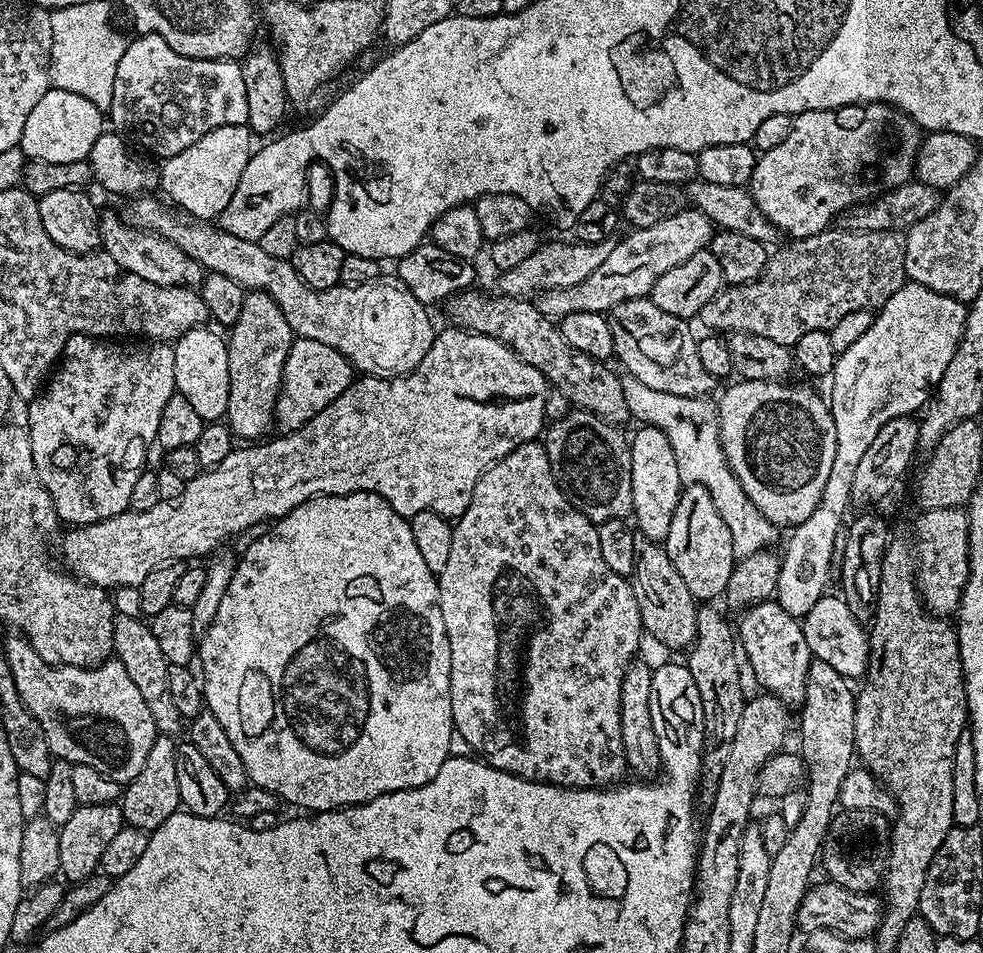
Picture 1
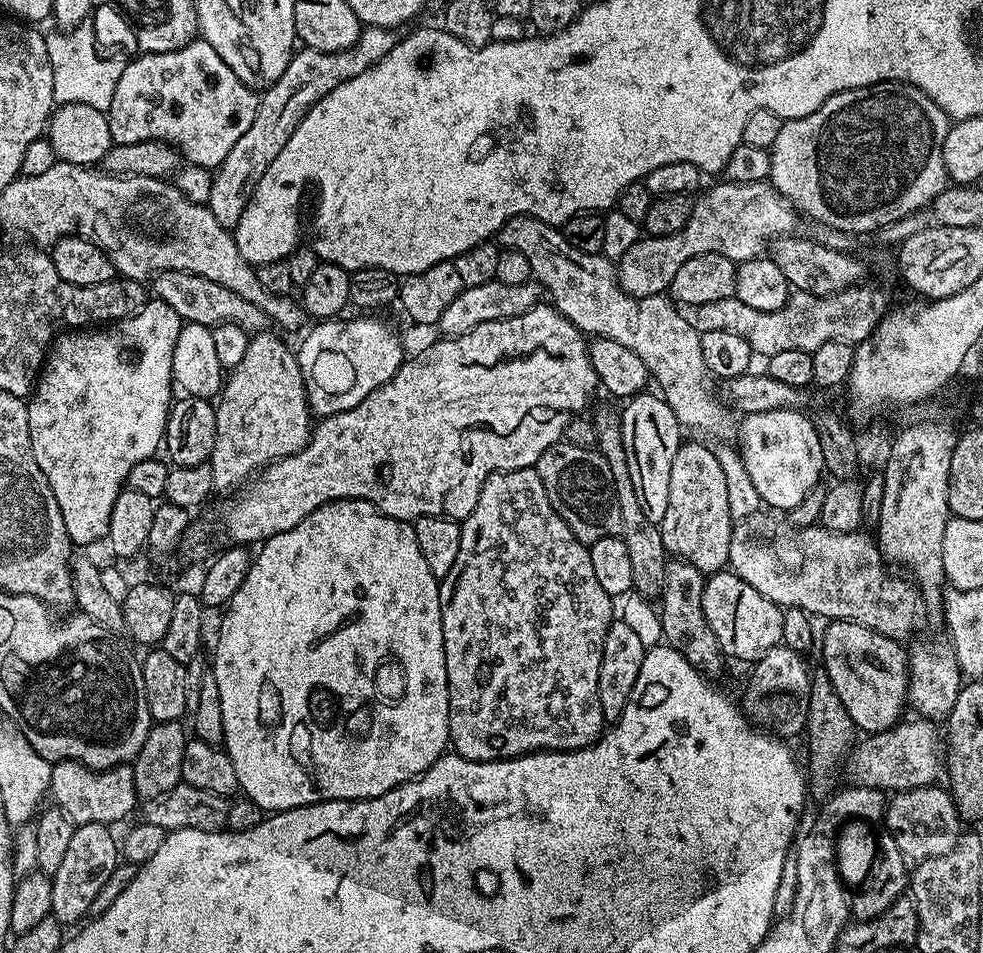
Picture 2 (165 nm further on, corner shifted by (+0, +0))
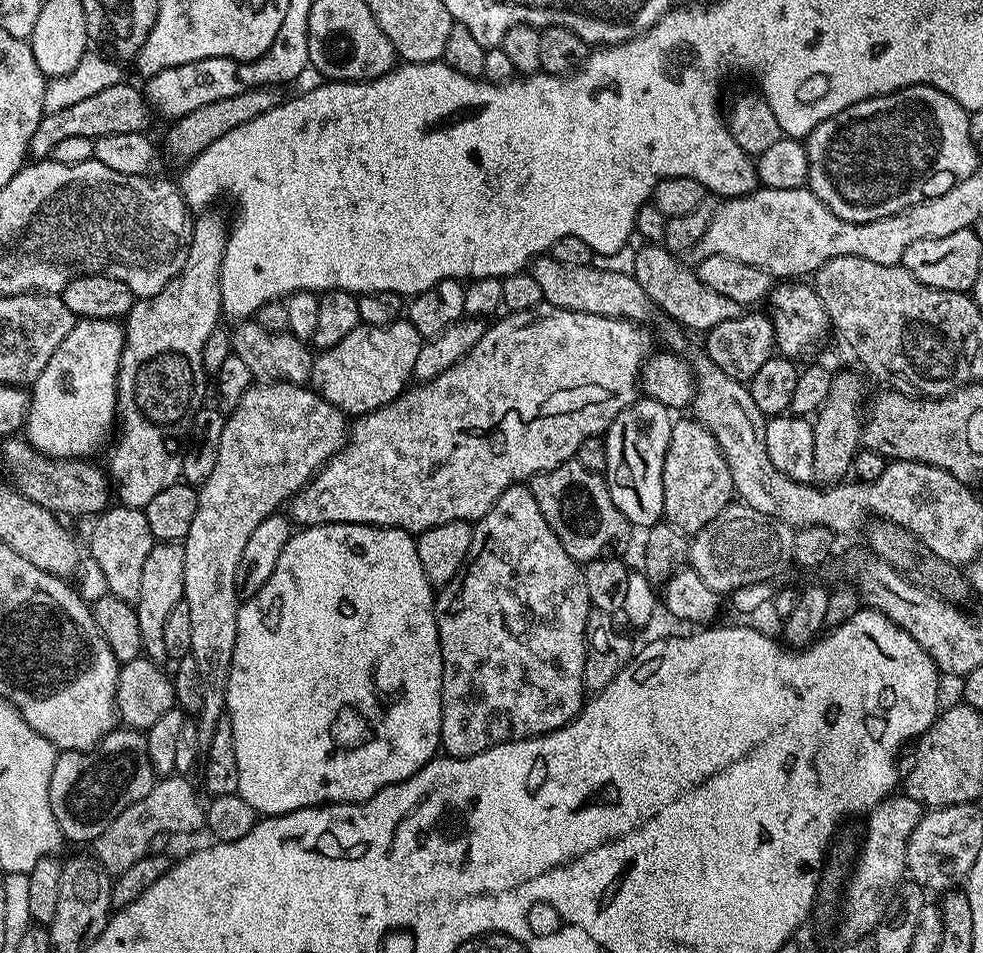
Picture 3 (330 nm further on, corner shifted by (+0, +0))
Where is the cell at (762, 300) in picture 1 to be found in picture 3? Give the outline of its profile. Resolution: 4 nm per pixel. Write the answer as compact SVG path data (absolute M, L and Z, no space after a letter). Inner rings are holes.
M645 243L644 249L632 260L630 275L646 290L653 305L668 315L669 321L675 322L685 330L706 334L721 322L730 322L730 318L738 318L742 314L742 306L738 302L730 302L730 298L718 294L718 290L710 290L706 282L696 276L691 267L683 264L683 259L677 258L667 248L659 244Z

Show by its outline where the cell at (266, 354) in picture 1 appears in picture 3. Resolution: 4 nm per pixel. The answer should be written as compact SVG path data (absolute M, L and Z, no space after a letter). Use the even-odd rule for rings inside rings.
M256 382L251 388L242 394L242 398L236 403L236 407L227 413L224 429L222 430L222 442L218 442L218 462L214 470L210 473L210 478L206 478L204 484L199 485L198 510L194 514L194 522L190 522L190 534L182 541L184 553L186 554L186 574L184 575L184 601L186 606L190 606L190 655L194 662L198 662L198 674L202 674L202 710L195 717L195 724L198 732L198 746L201 750L207 750L210 746L210 738L214 738L214 730L220 720L226 716L226 682L230 682L230 662L234 658L234 638L236 637L236 627L238 626L238 597L236 595L236 579L238 578L238 562L242 562L242 550L246 550L246 541L250 534L258 527L258 522L262 518L273 515L277 511L279 504L287 505L292 497L344 447L350 431L349 421L345 413L339 408L335 408L330 402L326 402L320 397L319 392L303 384L285 384L283 382Z

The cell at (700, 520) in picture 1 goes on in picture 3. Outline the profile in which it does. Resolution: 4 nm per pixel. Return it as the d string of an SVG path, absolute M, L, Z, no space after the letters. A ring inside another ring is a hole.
M689 418L689 420L677 419L672 425L670 434L670 446L666 450L664 459L664 469L662 470L662 494L664 495L664 520L667 523L678 526L686 534L695 534L706 526L723 508L728 507L734 500L734 489L730 478L730 466L726 466L726 458L710 430L702 426L699 420Z

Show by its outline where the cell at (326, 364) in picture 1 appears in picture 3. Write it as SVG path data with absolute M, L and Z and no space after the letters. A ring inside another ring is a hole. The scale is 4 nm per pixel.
M406 318L384 328L359 323L336 346L323 349L313 359L311 383L322 399L349 417L365 416L398 399L409 387L421 343L418 330Z

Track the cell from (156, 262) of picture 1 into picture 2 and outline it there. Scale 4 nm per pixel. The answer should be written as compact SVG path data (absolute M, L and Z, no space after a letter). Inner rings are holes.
M158 272L151 284L156 291L155 299L166 306L174 306L181 321L189 320L192 324L208 324L207 326L237 324L249 334L265 331L269 327L268 316L261 308L238 298L238 294L226 290L226 286L210 282L210 278L202 278L193 272Z

